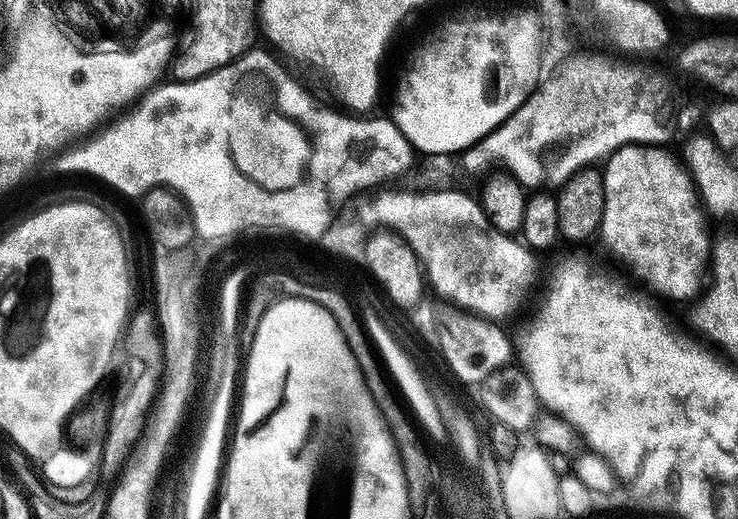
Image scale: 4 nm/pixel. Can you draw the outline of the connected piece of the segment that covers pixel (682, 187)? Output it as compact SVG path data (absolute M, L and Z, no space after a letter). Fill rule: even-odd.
M628 144L622 145L616 152L613 152L603 165L604 173L604 189L606 190L606 206L602 210L602 222L600 223L599 239L604 239L610 246L611 250L616 252L620 259L628 264L632 264L633 268L660 292L665 292L674 300L689 300L695 301L701 295L702 286L700 283L705 283L706 277L710 272L710 257L714 249L713 237L708 237L708 220L706 215L705 205L701 203L700 193L697 192L696 183L692 178L687 167L682 163L681 157L675 156L672 152L667 152L669 149L664 146L654 144Z

